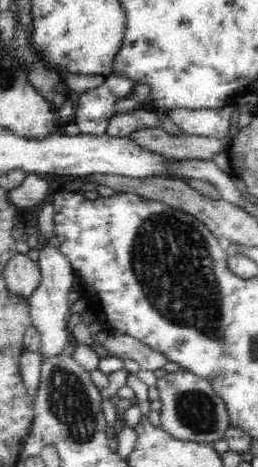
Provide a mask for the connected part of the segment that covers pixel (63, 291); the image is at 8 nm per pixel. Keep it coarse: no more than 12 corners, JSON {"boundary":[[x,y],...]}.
{"boundary":[[45,238],[42,277],[29,297],[39,357],[72,343],[67,329],[73,267]]}

